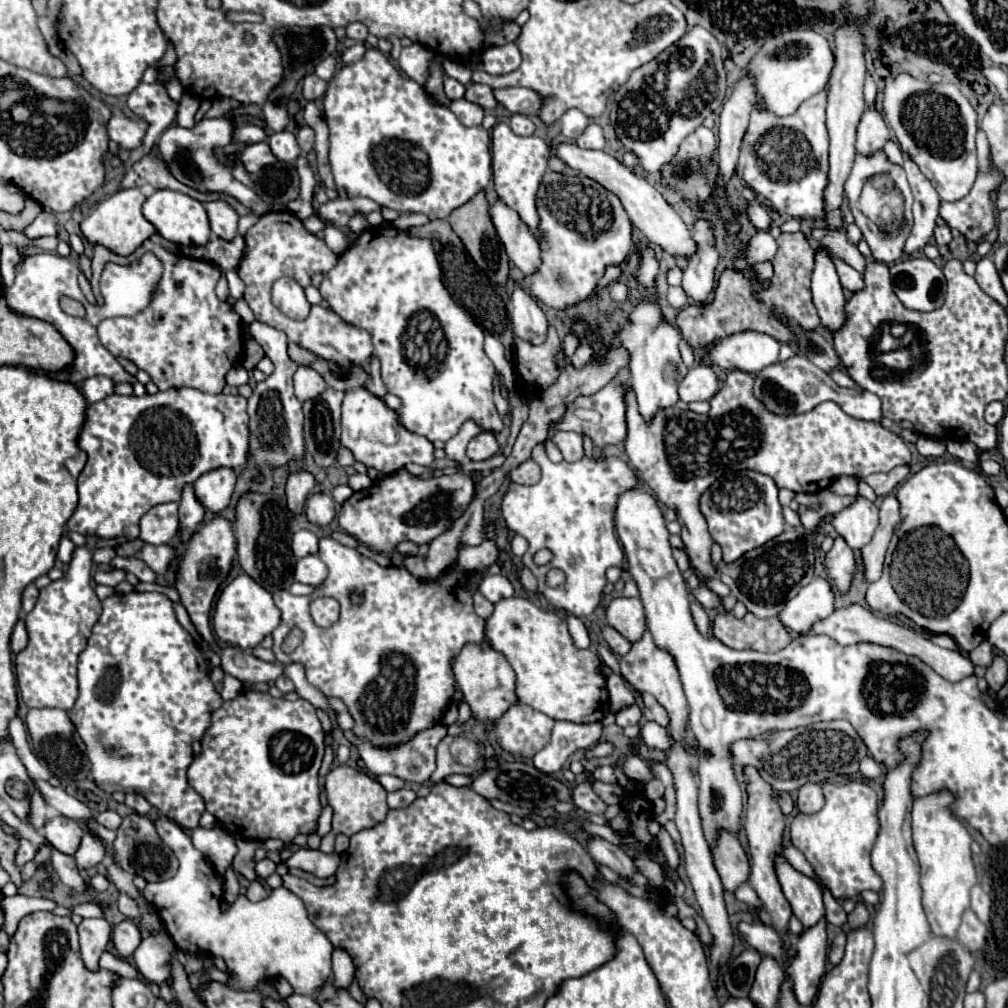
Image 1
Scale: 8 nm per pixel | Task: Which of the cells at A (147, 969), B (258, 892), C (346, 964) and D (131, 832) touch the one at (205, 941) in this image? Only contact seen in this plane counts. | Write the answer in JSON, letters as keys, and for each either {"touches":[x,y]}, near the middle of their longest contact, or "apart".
{"A":{"touches":[171,938]},"B":{"touches":[258,900]},"C":{"touches":[331,962]},"D":{"touches":[170,849]}}

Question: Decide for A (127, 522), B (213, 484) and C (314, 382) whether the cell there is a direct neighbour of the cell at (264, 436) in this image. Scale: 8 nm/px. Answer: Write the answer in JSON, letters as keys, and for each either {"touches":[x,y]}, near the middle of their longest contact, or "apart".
{"A":{"touches":[249,432]},"B":"apart","C":{"touches":[293,387]}}

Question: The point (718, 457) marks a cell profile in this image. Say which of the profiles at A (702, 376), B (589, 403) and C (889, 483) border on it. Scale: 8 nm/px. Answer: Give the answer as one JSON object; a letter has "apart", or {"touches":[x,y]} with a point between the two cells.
{"A":{"touches":[716,392]},"B":{"touches":[625,412]},"C":{"touches":[875,472]}}

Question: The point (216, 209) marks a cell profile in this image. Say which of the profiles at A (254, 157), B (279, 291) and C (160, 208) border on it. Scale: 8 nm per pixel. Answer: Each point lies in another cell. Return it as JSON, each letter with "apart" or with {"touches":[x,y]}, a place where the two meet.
{"A":"apart","B":"apart","C":{"touches":[207,217]}}

